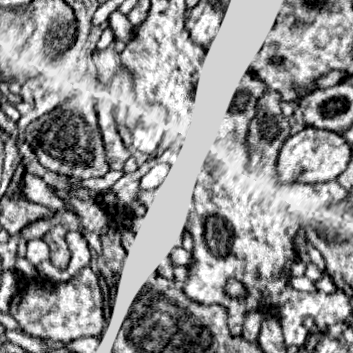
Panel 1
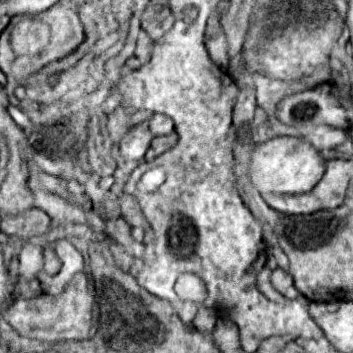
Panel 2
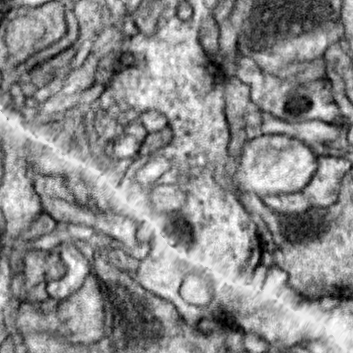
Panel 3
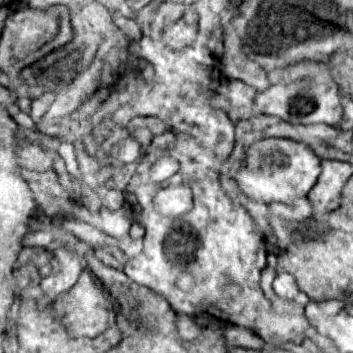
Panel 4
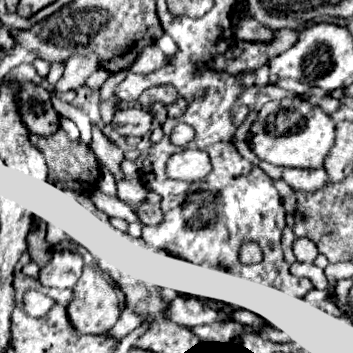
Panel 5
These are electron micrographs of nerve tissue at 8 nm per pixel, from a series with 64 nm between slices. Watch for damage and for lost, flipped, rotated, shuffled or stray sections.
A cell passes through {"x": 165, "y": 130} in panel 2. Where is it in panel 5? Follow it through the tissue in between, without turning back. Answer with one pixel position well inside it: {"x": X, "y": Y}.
{"x": 167, "y": 95}

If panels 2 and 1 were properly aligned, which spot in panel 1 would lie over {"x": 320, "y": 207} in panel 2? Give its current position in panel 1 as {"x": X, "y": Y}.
{"x": 340, "y": 197}

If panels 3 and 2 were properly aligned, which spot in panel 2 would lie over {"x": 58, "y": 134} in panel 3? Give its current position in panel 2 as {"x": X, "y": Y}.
{"x": 65, "y": 135}

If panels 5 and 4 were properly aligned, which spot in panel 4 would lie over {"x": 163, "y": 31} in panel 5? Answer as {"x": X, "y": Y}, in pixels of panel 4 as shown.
{"x": 148, "y": 65}

